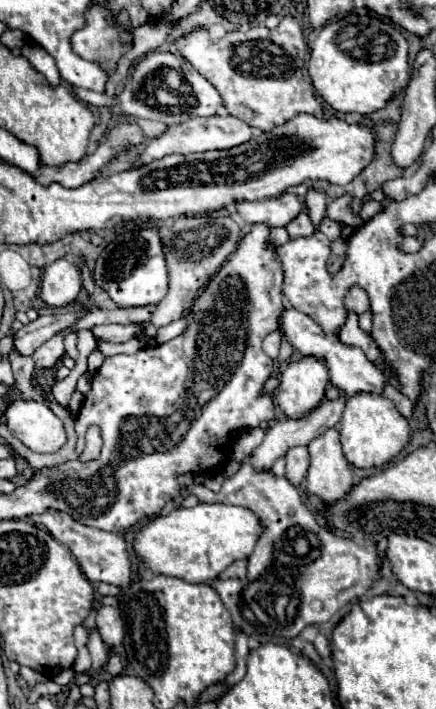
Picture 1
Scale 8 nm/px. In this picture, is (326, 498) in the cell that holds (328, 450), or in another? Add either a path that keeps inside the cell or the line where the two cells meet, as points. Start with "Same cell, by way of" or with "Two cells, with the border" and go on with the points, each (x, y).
Same cell, by way of (328, 496)

